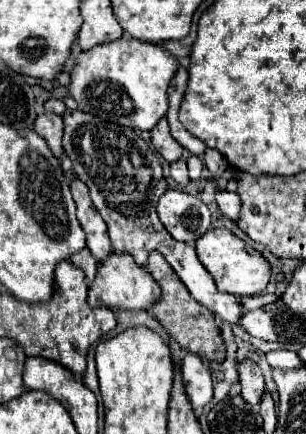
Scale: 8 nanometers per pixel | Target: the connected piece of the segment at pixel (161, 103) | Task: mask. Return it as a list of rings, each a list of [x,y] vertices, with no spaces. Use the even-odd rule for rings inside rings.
[[[122,37],[96,45],[76,57],[76,67],[68,93],[78,101],[78,109],[94,113],[104,121],[114,121],[140,131],[152,131],[168,111],[168,85],[178,71],[178,61],[160,45]]]

